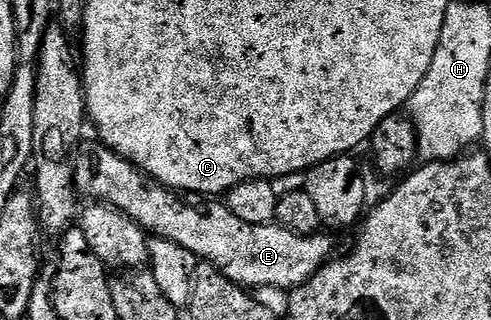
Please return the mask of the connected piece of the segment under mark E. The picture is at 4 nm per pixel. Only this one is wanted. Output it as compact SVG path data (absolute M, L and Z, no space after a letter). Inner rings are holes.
M102 147L100 151L101 161L93 156L76 157L75 183L78 193L85 195L86 192L90 201L104 202L127 214L150 237L167 238L167 242L175 242L183 246L183 250L191 250L198 261L220 268L231 283L240 284L246 290L298 288L324 264L328 264L334 255L333 240L325 236L329 234L300 236L276 222L243 222L243 218L235 215L228 203L220 199L204 200L178 194L155 178L146 176L140 167L134 166L119 153L107 147Z

